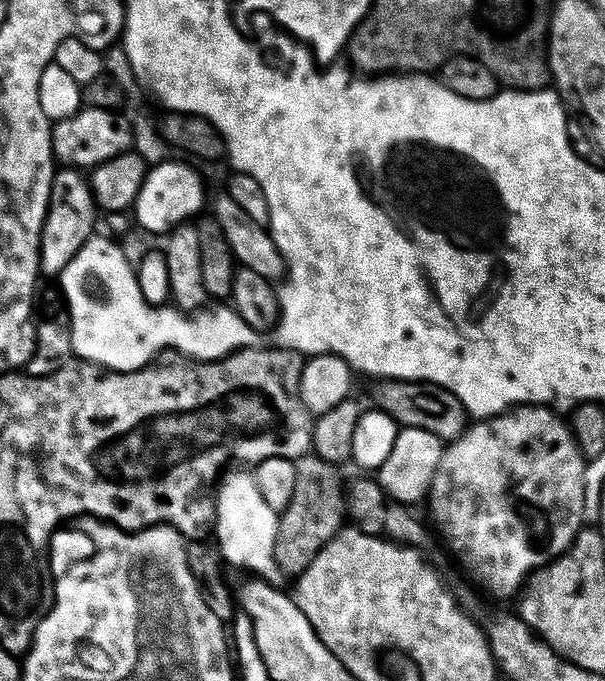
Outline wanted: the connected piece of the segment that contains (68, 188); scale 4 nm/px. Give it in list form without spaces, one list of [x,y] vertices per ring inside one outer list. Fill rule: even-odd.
[[[64,166],[53,175],[48,199],[48,213],[40,230],[40,266],[39,271],[52,278],[59,277],[64,267],[78,254],[83,244],[93,239],[92,227],[96,224],[98,209],[92,197],[89,183],[80,176],[75,167]]]

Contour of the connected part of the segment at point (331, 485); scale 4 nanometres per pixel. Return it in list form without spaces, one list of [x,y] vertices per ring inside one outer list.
[[[307,454],[295,461],[296,492],[279,517],[280,529],[276,535],[276,566],[281,573],[289,572],[292,578],[314,562],[314,558],[336,537],[346,524],[346,480],[340,477],[337,465],[318,454]]]

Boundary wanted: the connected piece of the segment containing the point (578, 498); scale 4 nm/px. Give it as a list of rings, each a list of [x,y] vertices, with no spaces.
[[[526,404],[513,407],[507,412],[501,412],[499,416],[477,419],[475,422],[469,423],[457,440],[451,441],[445,447],[436,477],[432,480],[430,501],[432,500],[432,512],[436,515],[441,530],[448,535],[449,542],[468,559],[469,566],[500,596],[514,595],[513,597],[515,597],[525,587],[526,581],[537,568],[543,568],[545,564],[551,564],[552,561],[563,556],[580,535],[582,531],[580,523],[585,523],[584,470],[586,457],[580,453],[580,448],[576,445],[576,437],[573,436],[572,429],[566,423],[565,417],[563,420],[560,416],[563,415],[559,411],[543,404]]]

